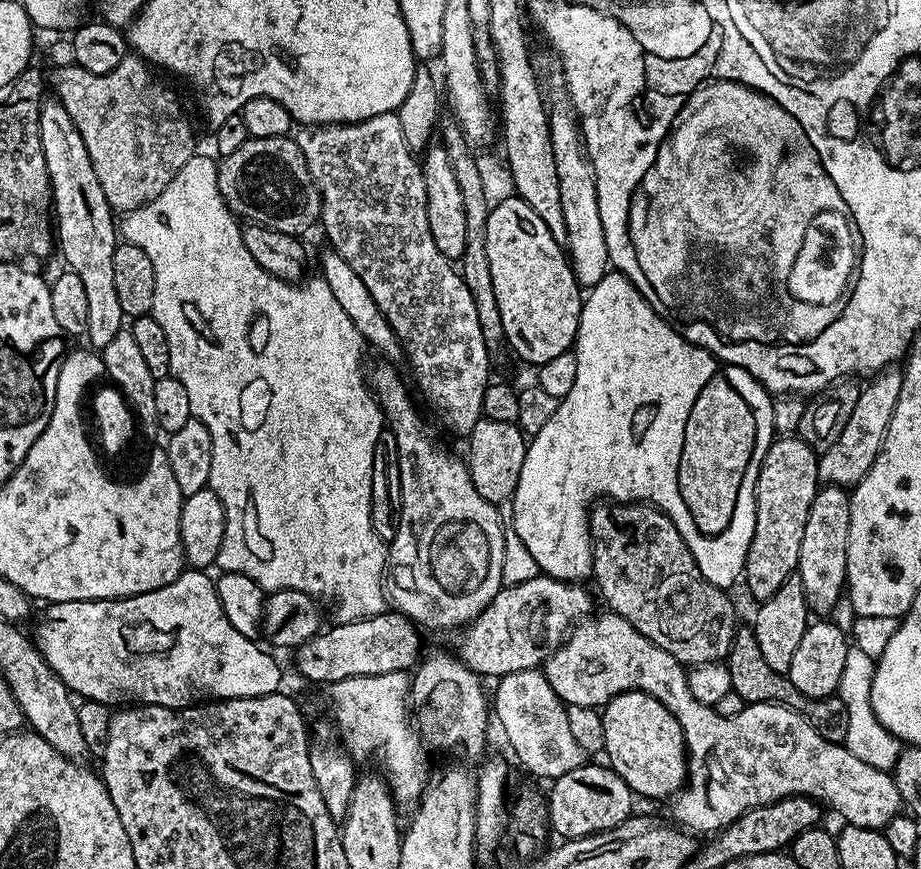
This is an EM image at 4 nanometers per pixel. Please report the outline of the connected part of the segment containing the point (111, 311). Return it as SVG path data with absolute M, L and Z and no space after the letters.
M55 98L48 99L40 105L40 141L50 181L50 204L54 209L54 236L58 241L58 252L60 248L65 262L68 263L65 264L67 271L78 274L78 279L82 282L86 293L87 317L84 336L92 343L89 345L93 349L103 350L106 346L110 346L110 341L118 338L118 334L126 328L126 317L122 305L118 303L118 293L114 286L114 250L118 243L118 220L115 220L117 217L114 215L114 209L108 204L106 194L102 190L102 182L98 182L98 174L90 162L84 136L78 134L70 114L66 114L66 106L62 106Z

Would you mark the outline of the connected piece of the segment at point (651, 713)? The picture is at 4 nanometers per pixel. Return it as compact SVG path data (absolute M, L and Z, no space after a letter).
M623 692L603 705L604 751L607 767L613 768L637 797L660 800L680 791L688 775L688 758L678 718L645 692Z

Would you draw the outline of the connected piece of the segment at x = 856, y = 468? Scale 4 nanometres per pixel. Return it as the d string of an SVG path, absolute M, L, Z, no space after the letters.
M889 366L884 371L875 373L861 387L858 402L854 405L850 422L846 422L842 435L834 441L830 450L819 453L816 465L821 485L851 490L858 482L862 482L862 478L866 478L870 466L874 466L874 458L878 458L882 450L884 435L894 414L894 406L898 406L898 394L902 394L903 377L904 373L899 367Z

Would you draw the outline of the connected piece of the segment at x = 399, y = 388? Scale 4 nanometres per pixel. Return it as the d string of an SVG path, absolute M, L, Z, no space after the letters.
M380 362L376 369L370 372L370 391L380 404L380 410L384 414L387 431L394 434L394 442L398 442L398 474L402 478L402 510L400 511L400 525L394 534L388 548L388 566L386 569L386 580L390 585L390 604L397 612L403 616L408 616L421 629L433 628L436 632L444 632L447 628L463 629L486 610L486 606L498 594L502 587L502 546L504 545L504 525L505 521L500 520L501 509L497 505L486 502L478 490L474 490L474 482L468 473L467 463L456 456L451 456L434 437L428 433L428 428L424 425L424 420L420 417L420 412L416 409L416 404L412 401L412 392L408 389L406 381L400 377L400 372L396 369L397 365L392 362Z

